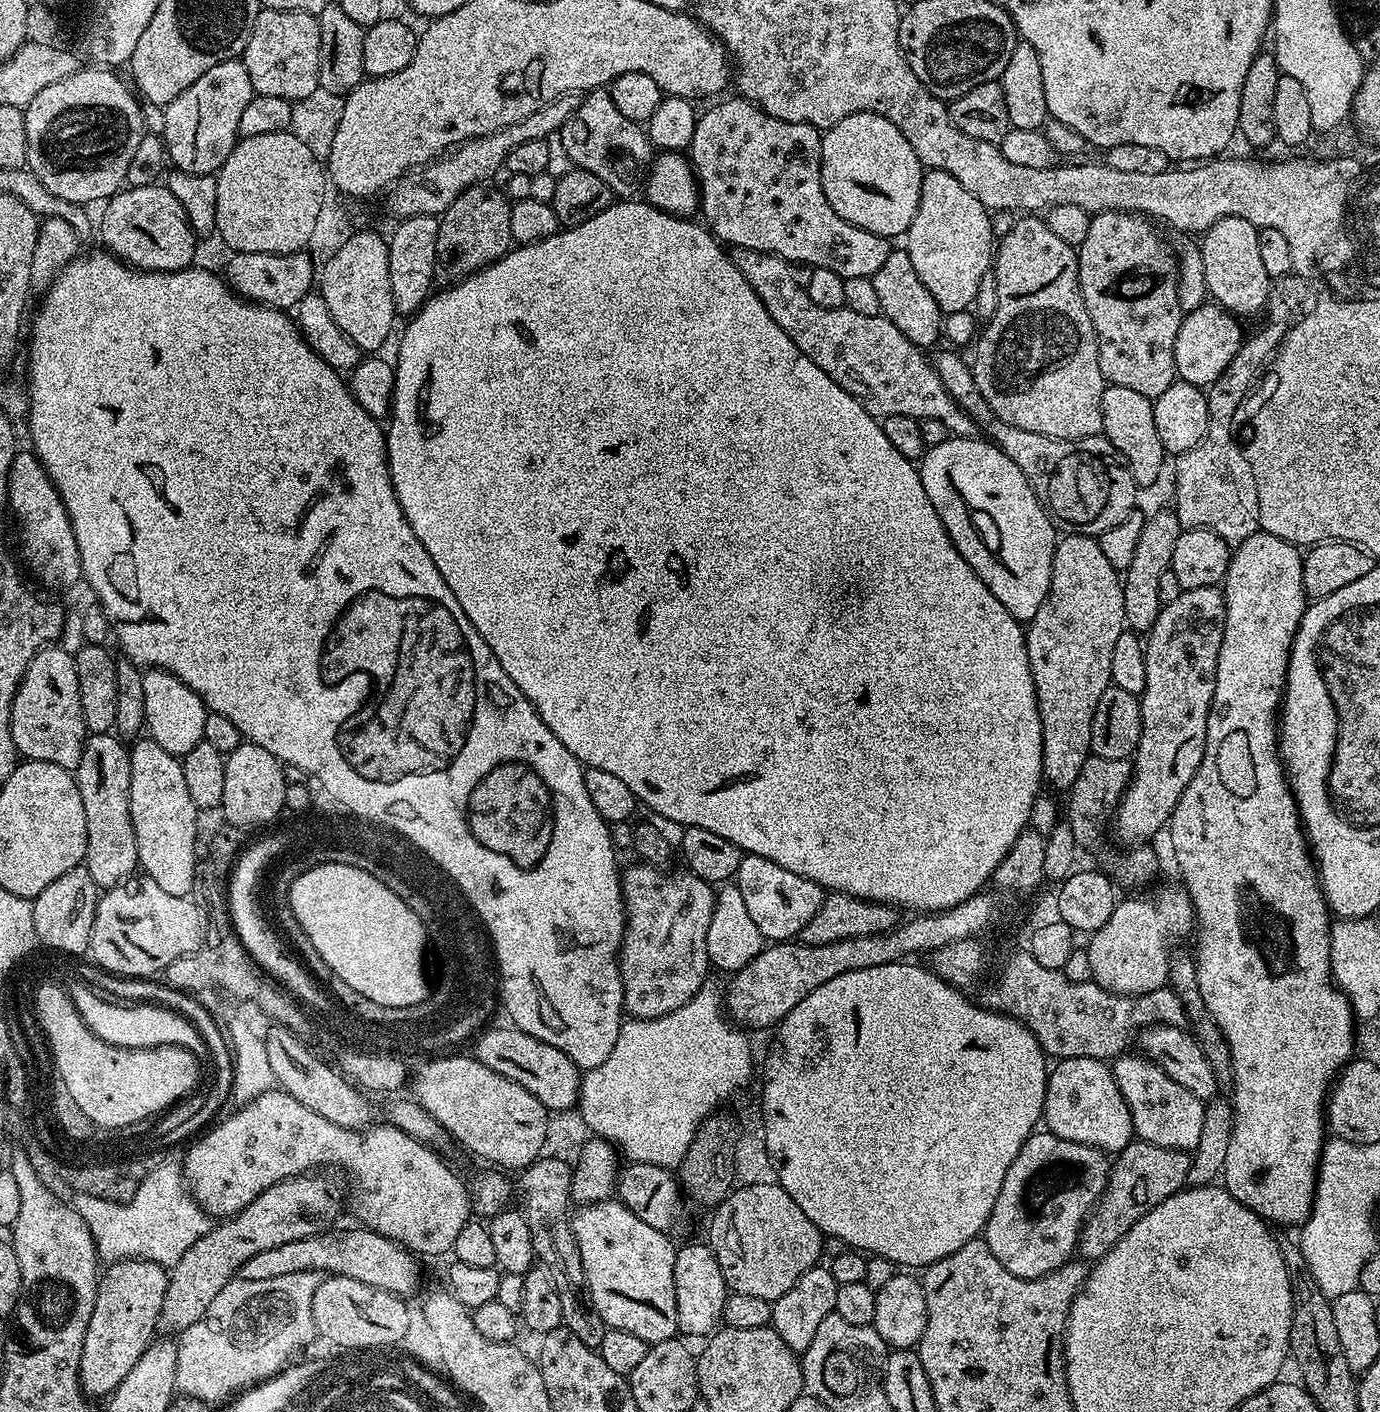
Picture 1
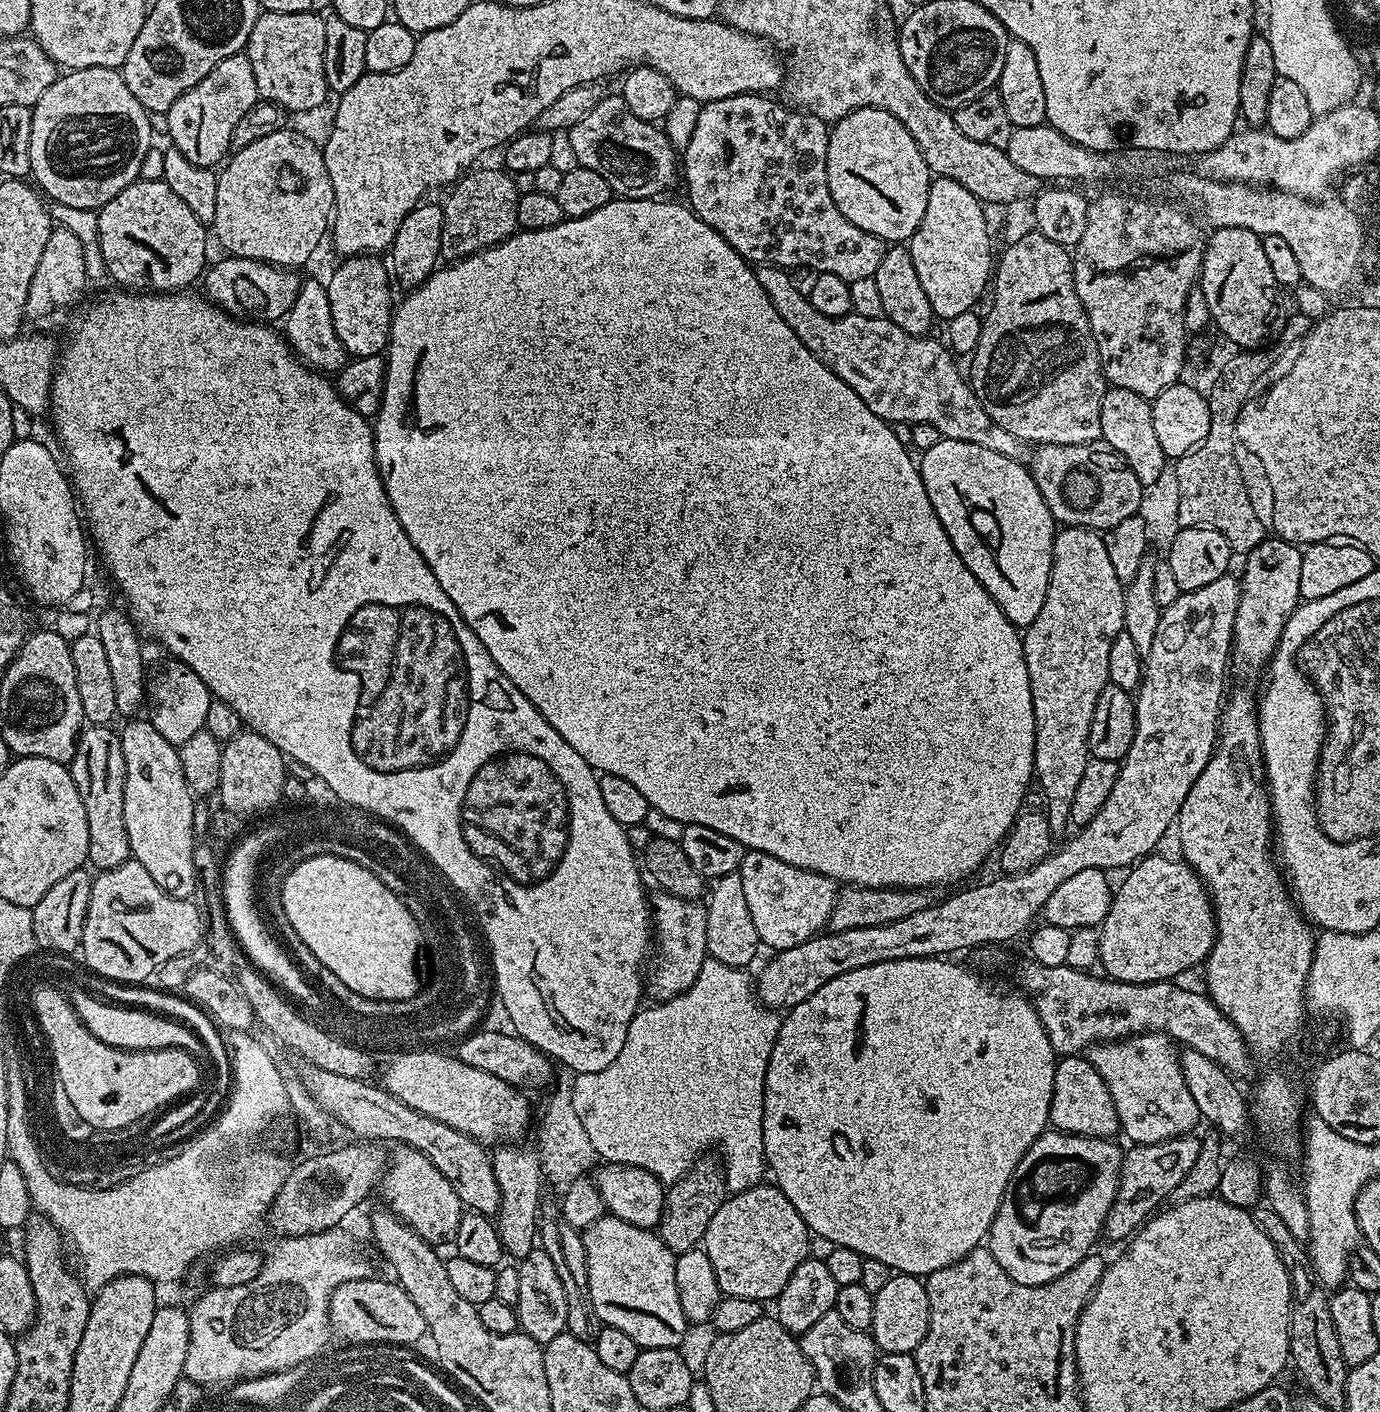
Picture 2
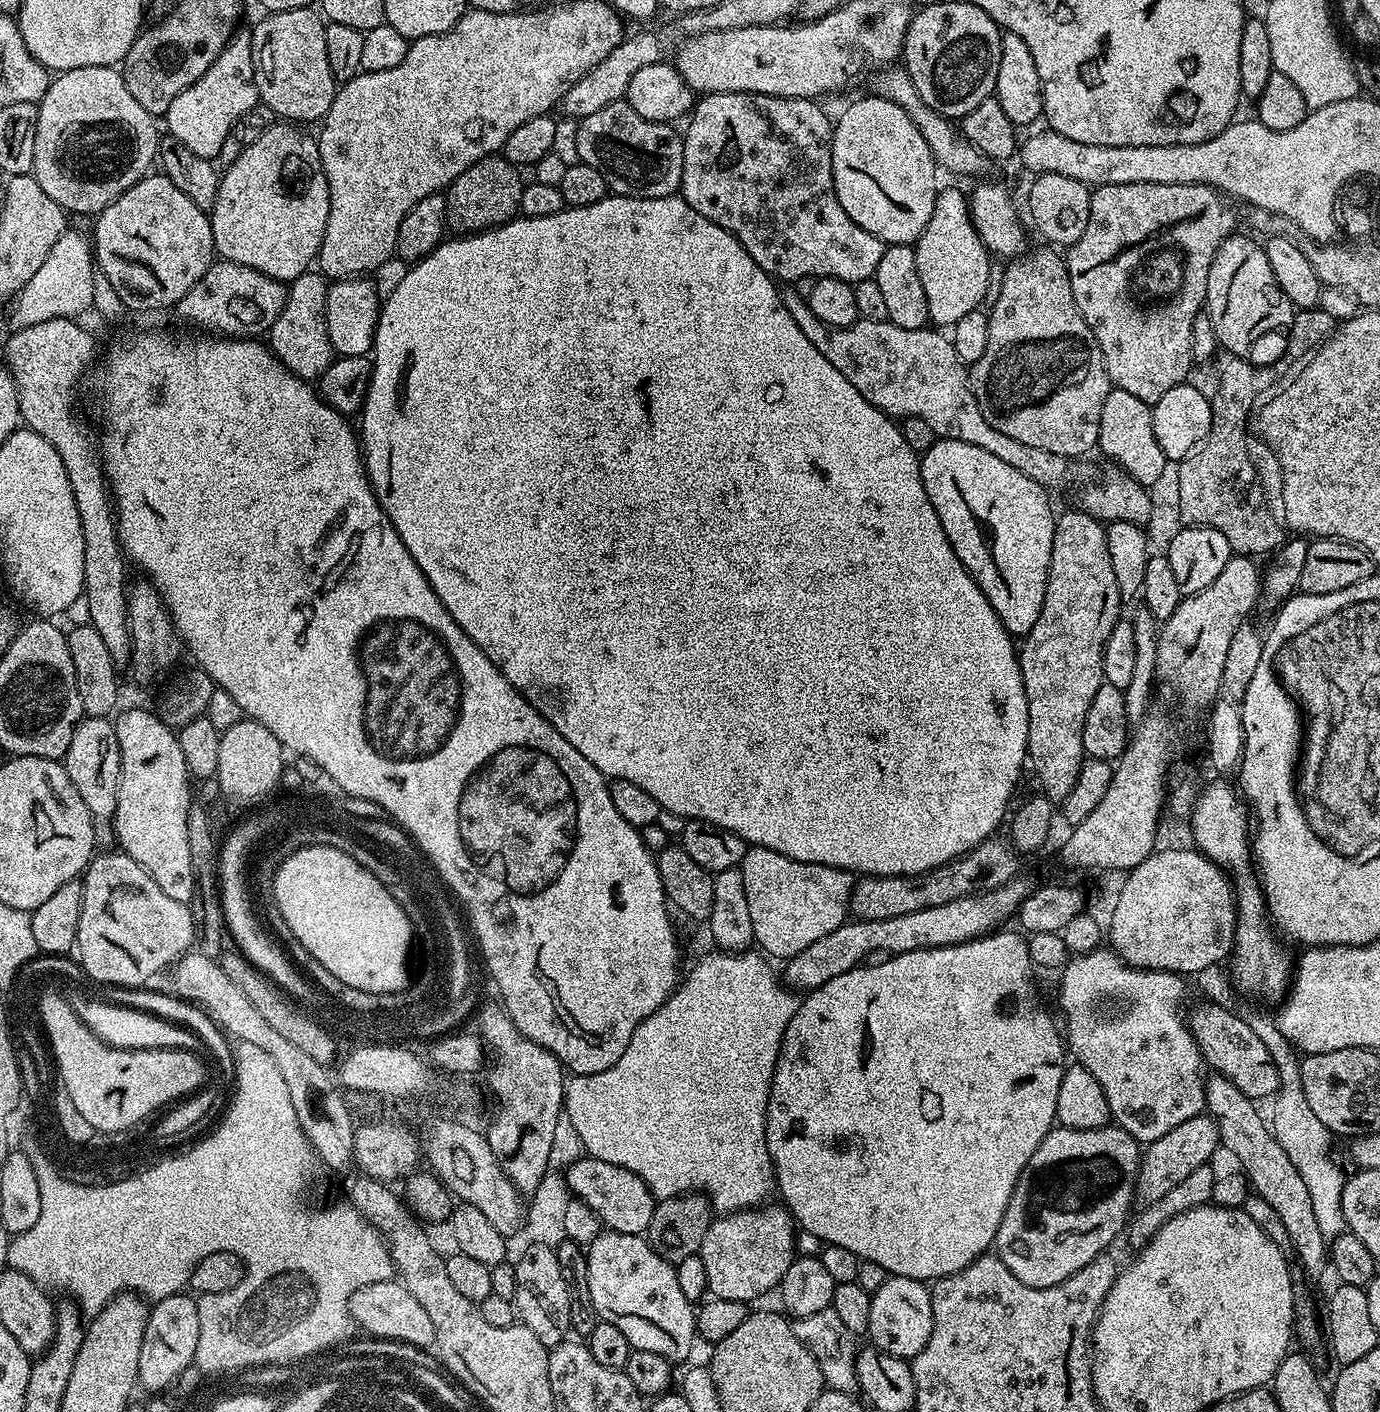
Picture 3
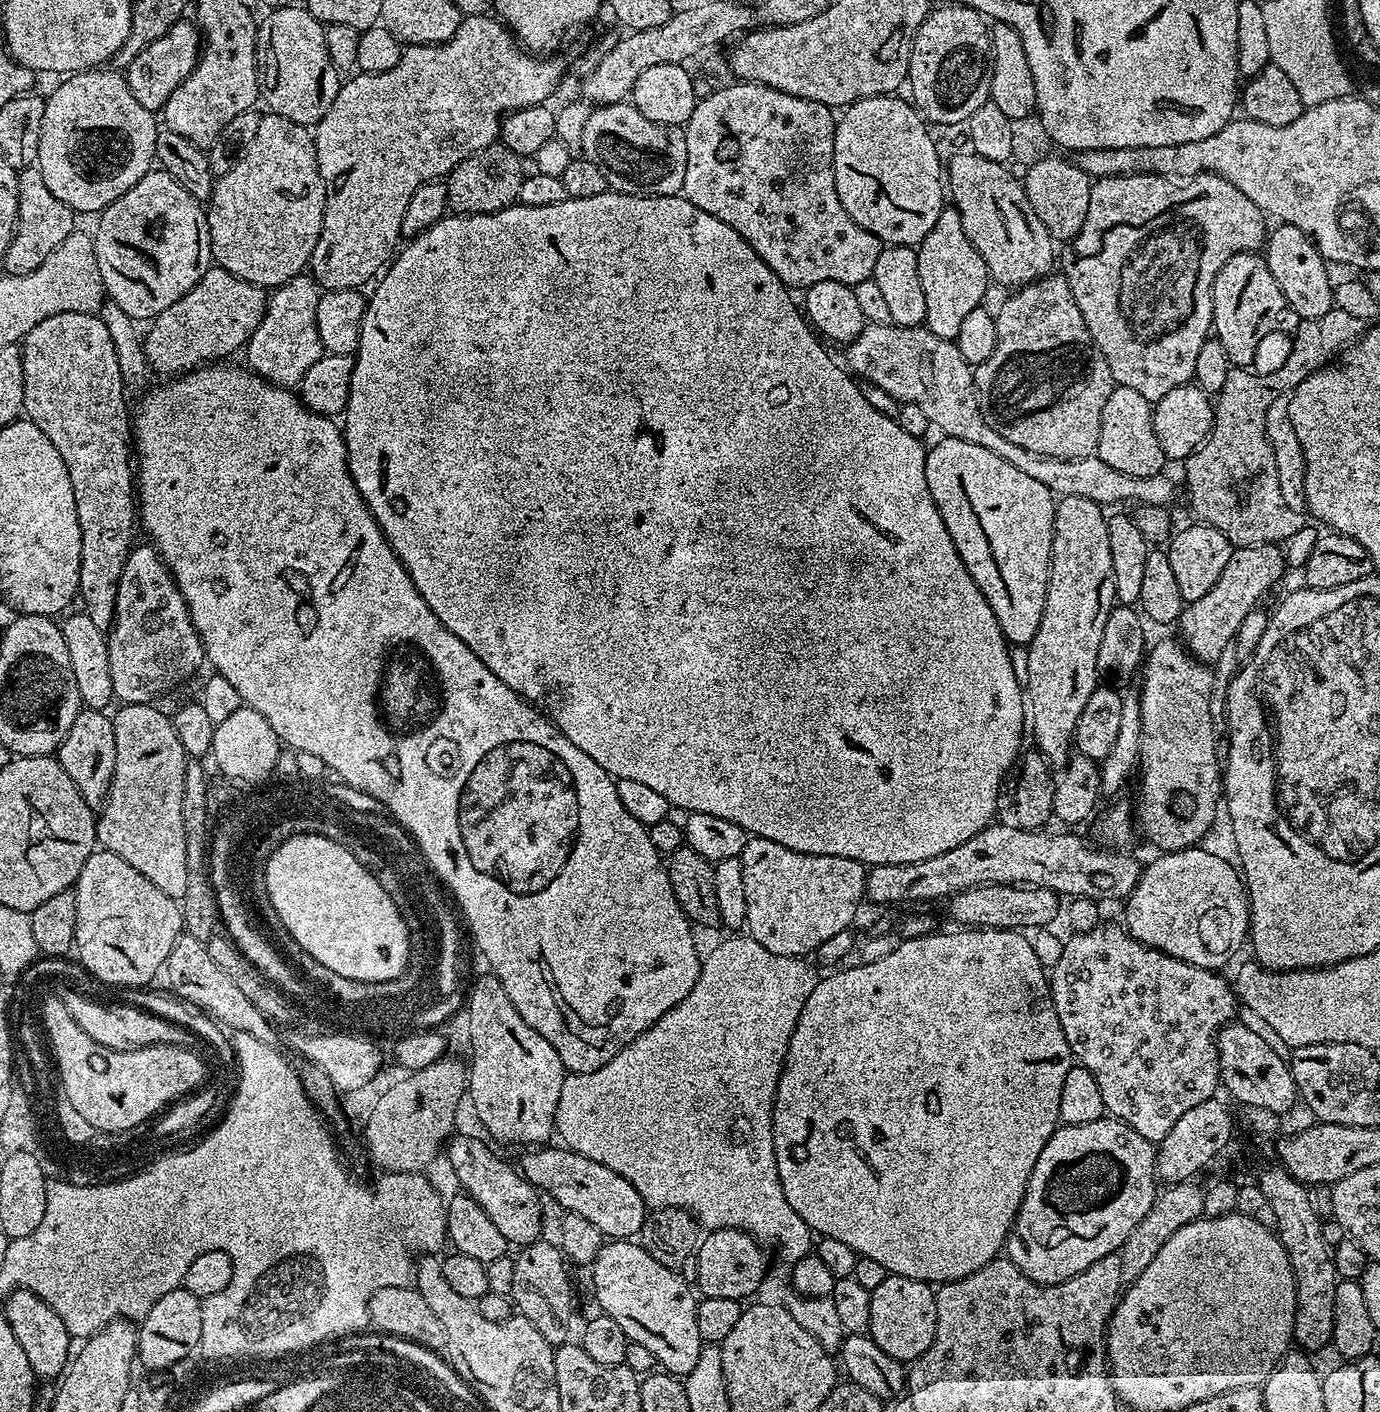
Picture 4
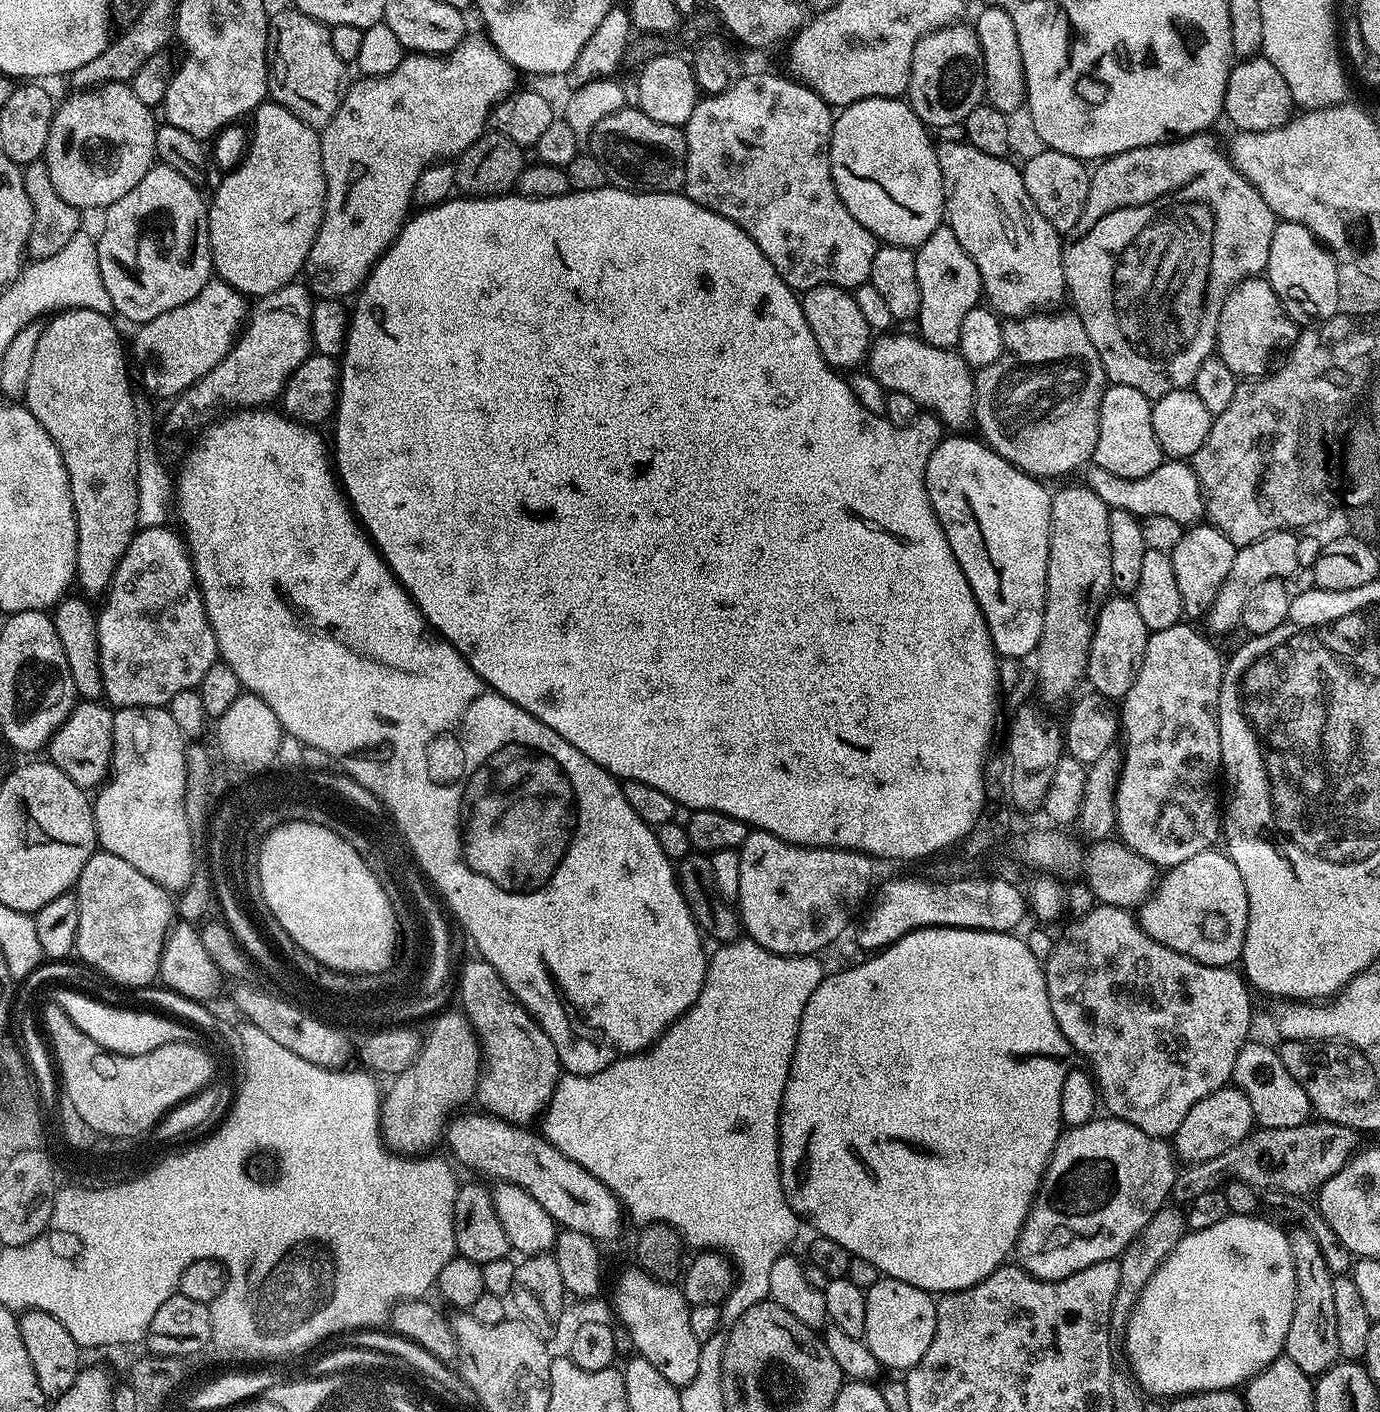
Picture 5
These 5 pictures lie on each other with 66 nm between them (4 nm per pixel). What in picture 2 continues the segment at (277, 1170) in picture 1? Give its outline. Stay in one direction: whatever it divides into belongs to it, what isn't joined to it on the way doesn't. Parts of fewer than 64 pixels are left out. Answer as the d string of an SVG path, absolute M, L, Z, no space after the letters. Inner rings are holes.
M407 1146L393 1147L390 1159L382 1173L378 1184L378 1192L384 1195L387 1211L393 1212L404 1224L429 1242L455 1237L456 1227L462 1215L462 1205L458 1194L454 1194L454 1186L418 1150Z

